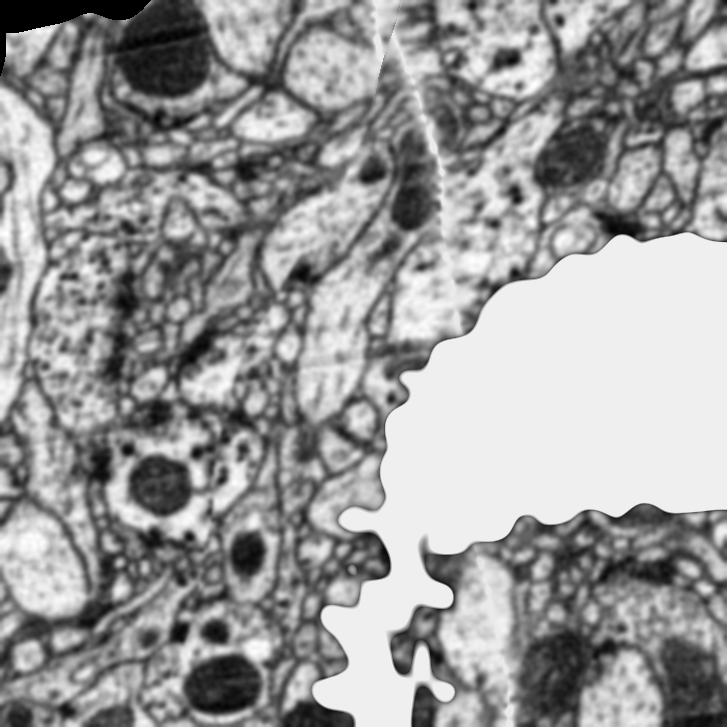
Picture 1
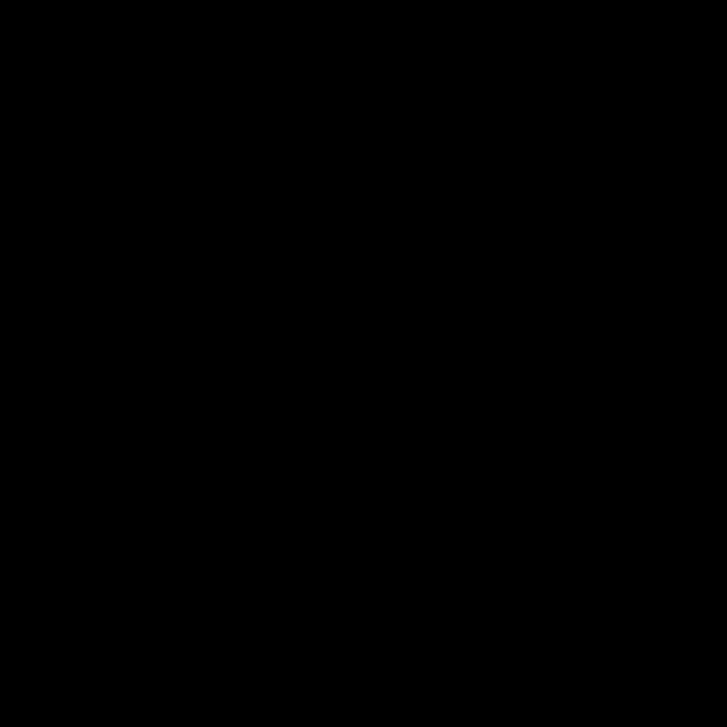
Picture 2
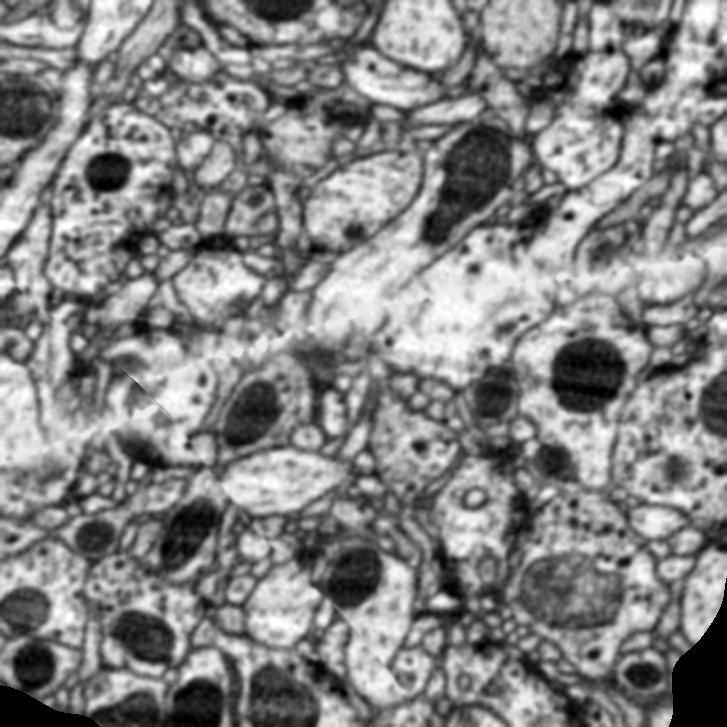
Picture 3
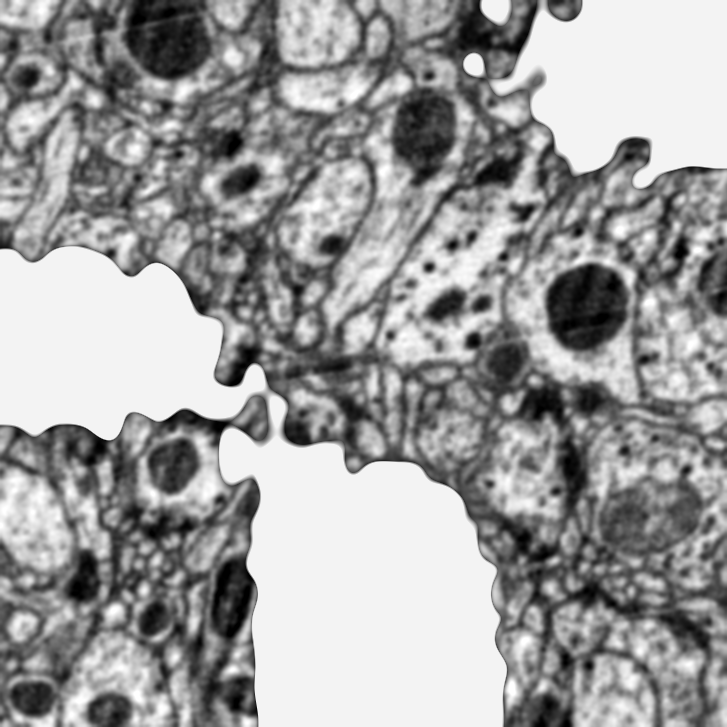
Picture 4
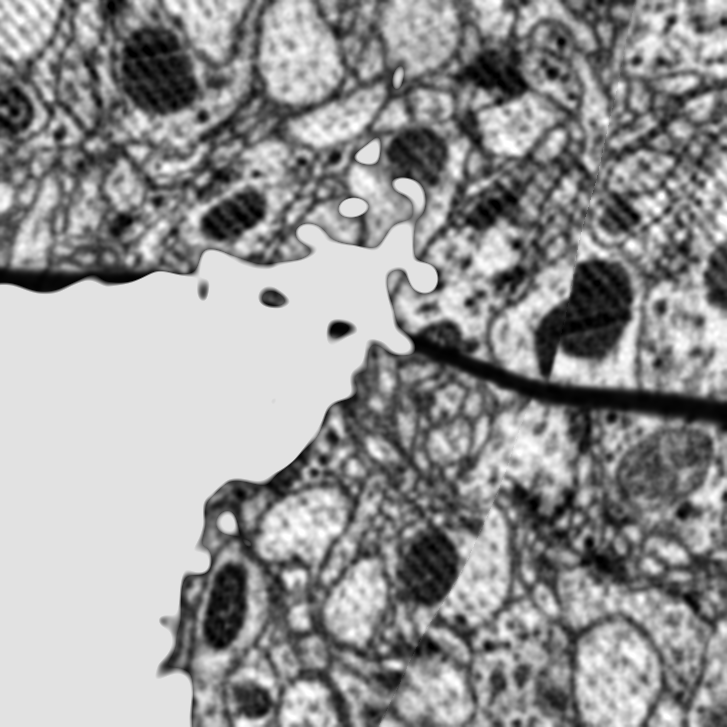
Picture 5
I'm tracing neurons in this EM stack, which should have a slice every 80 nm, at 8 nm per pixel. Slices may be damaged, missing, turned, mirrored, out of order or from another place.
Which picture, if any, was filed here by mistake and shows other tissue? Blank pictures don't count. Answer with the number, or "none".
none

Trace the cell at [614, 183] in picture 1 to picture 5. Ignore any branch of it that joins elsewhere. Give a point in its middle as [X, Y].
[642, 170]

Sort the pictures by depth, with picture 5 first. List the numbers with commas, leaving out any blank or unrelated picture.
5, 4, 3, 1

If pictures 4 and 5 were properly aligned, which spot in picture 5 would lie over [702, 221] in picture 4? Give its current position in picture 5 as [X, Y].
[707, 214]

